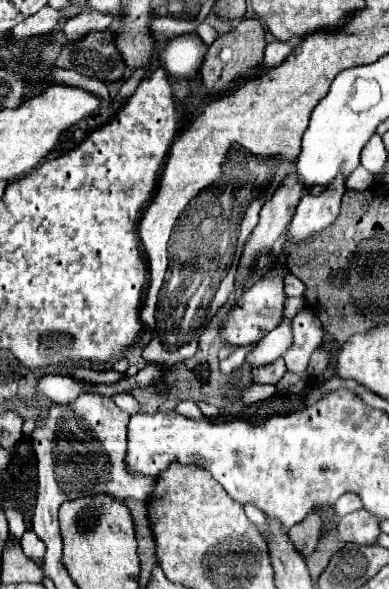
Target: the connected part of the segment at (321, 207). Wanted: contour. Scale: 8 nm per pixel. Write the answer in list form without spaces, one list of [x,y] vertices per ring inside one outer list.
[[[336,180],[328,184],[320,194],[306,194],[300,200],[296,214],[288,226],[292,240],[304,240],[318,230],[328,228],[338,218],[340,198],[344,190],[344,180]]]

